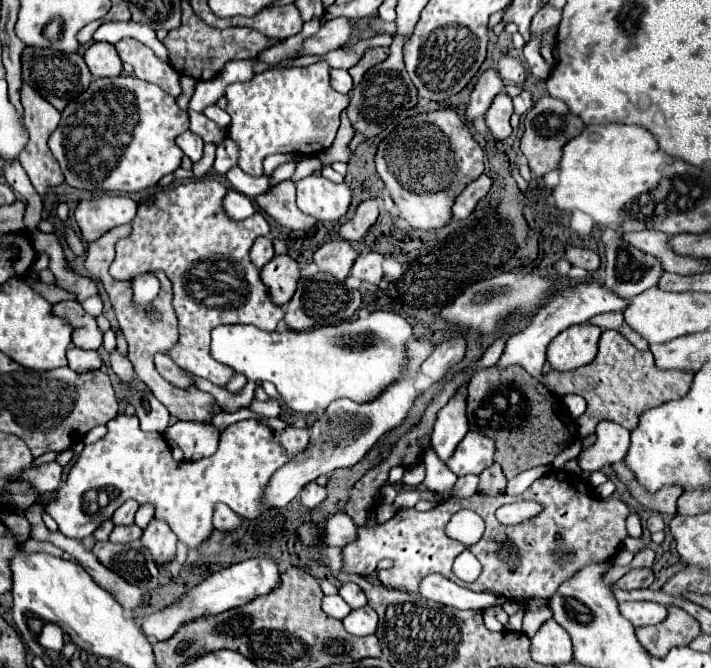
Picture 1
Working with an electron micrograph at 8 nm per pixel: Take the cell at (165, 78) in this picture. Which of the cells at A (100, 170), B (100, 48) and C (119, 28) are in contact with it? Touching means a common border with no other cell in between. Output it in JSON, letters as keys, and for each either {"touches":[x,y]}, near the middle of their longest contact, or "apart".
{"A":{"touches":[155,85]},"B":{"touches":[118,54]},"C":{"touches":[145,45]}}

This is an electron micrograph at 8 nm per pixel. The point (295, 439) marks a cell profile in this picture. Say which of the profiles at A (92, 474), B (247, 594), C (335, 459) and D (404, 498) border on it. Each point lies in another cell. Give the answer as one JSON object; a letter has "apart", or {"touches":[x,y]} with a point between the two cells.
{"A":{"touches":[282,446]},"B":"apart","C":{"touches":[307,444]},"D":"apart"}

